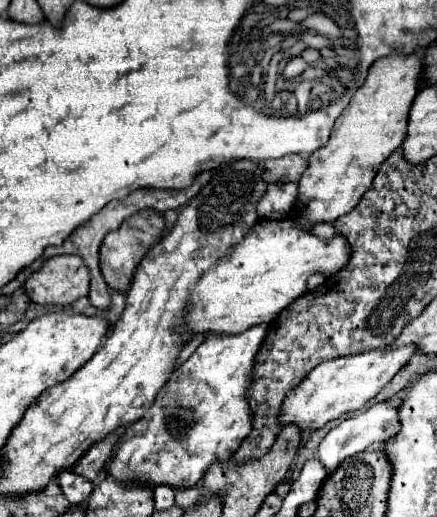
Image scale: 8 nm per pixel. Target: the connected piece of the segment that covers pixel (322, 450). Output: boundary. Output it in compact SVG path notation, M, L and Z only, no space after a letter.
M381 402L371 406L369 410L343 420L339 426L335 426L319 444L317 448L317 458L321 460L321 464L325 466L327 474L331 474L345 458L363 452L365 448L385 442L387 438L391 438L391 434L399 432L399 420L397 420L397 404L389 404L389 402Z

